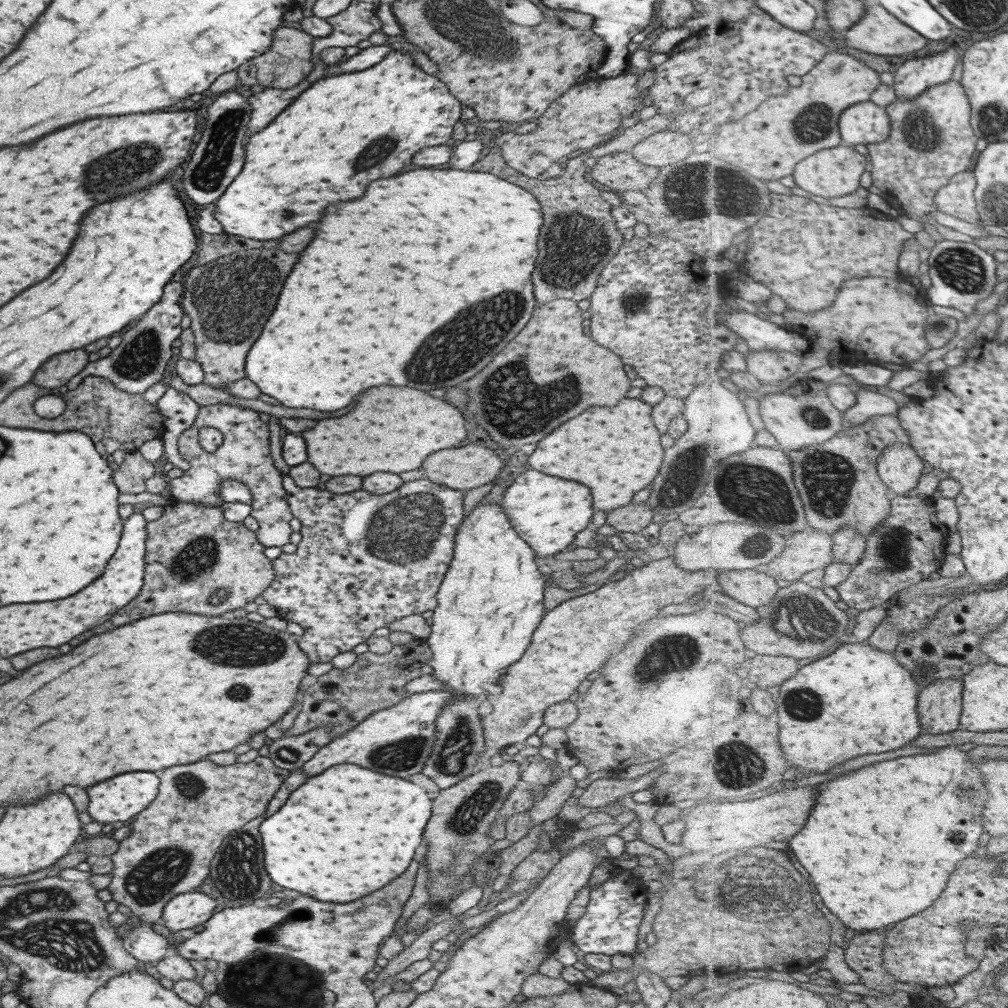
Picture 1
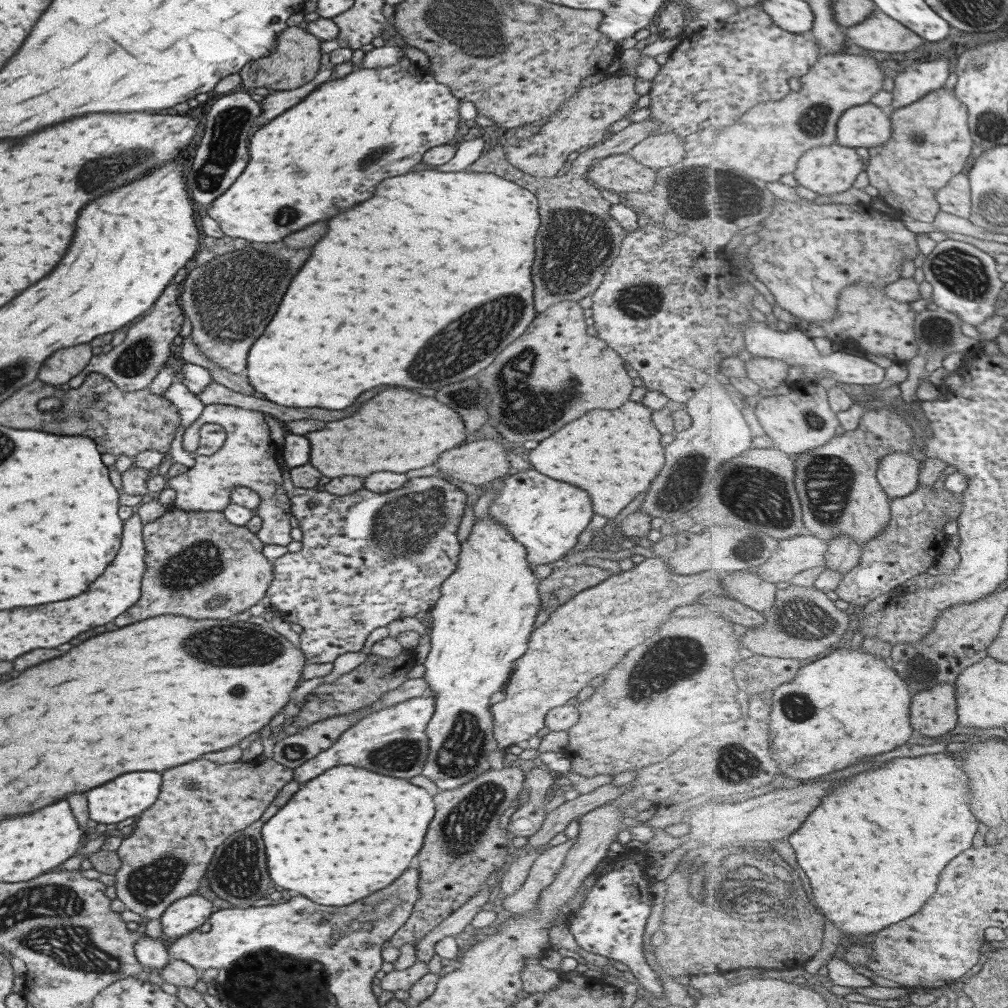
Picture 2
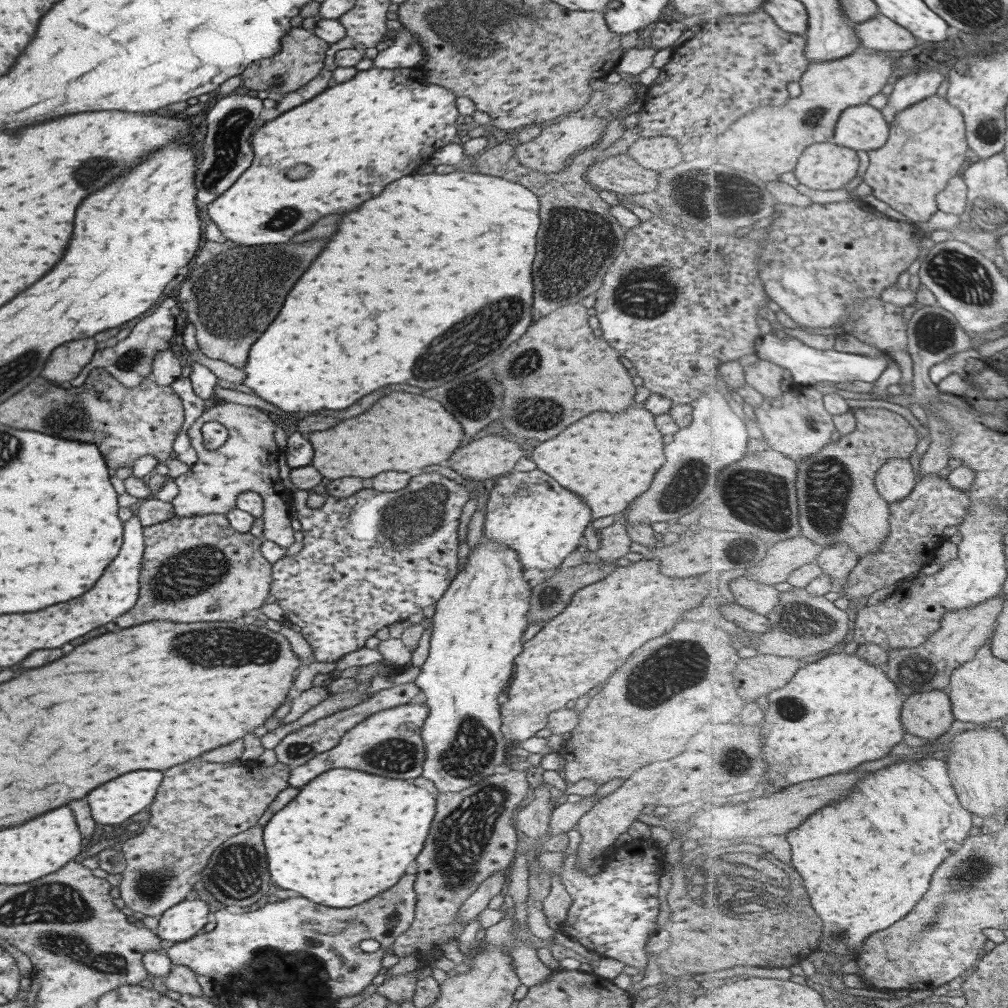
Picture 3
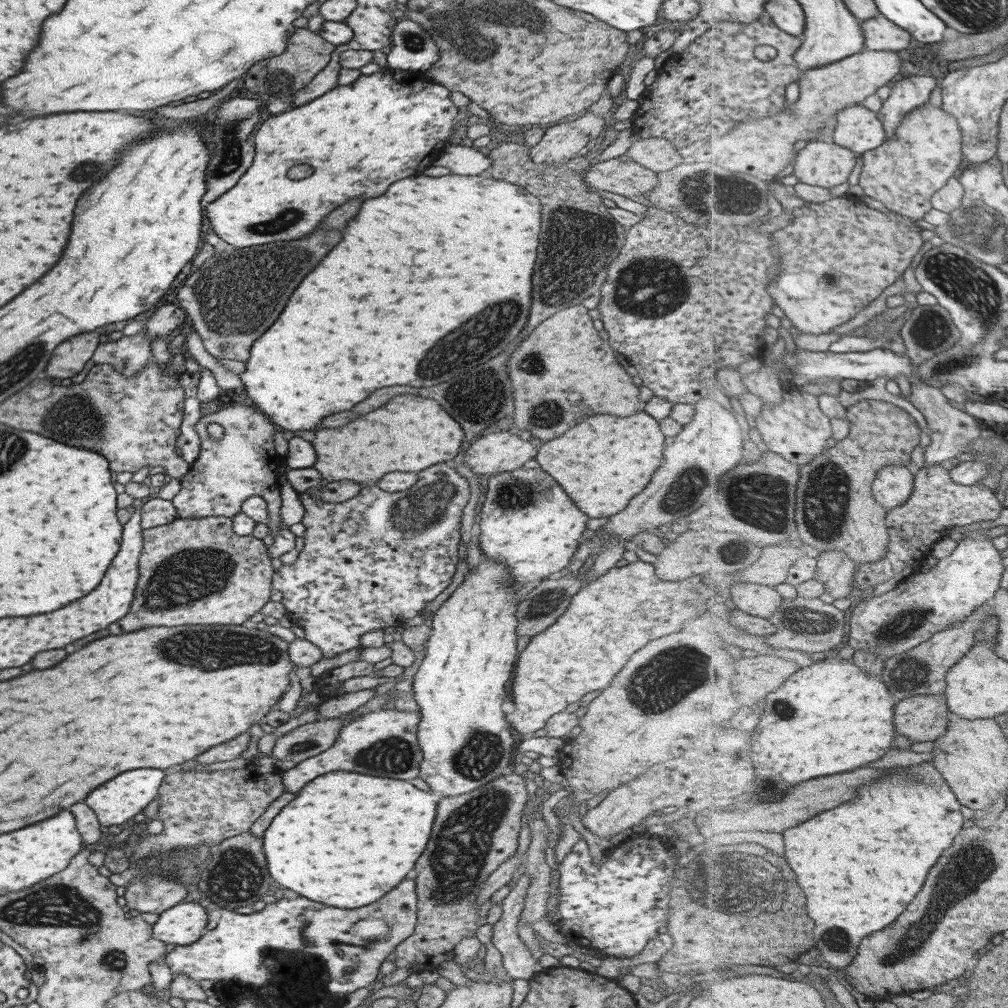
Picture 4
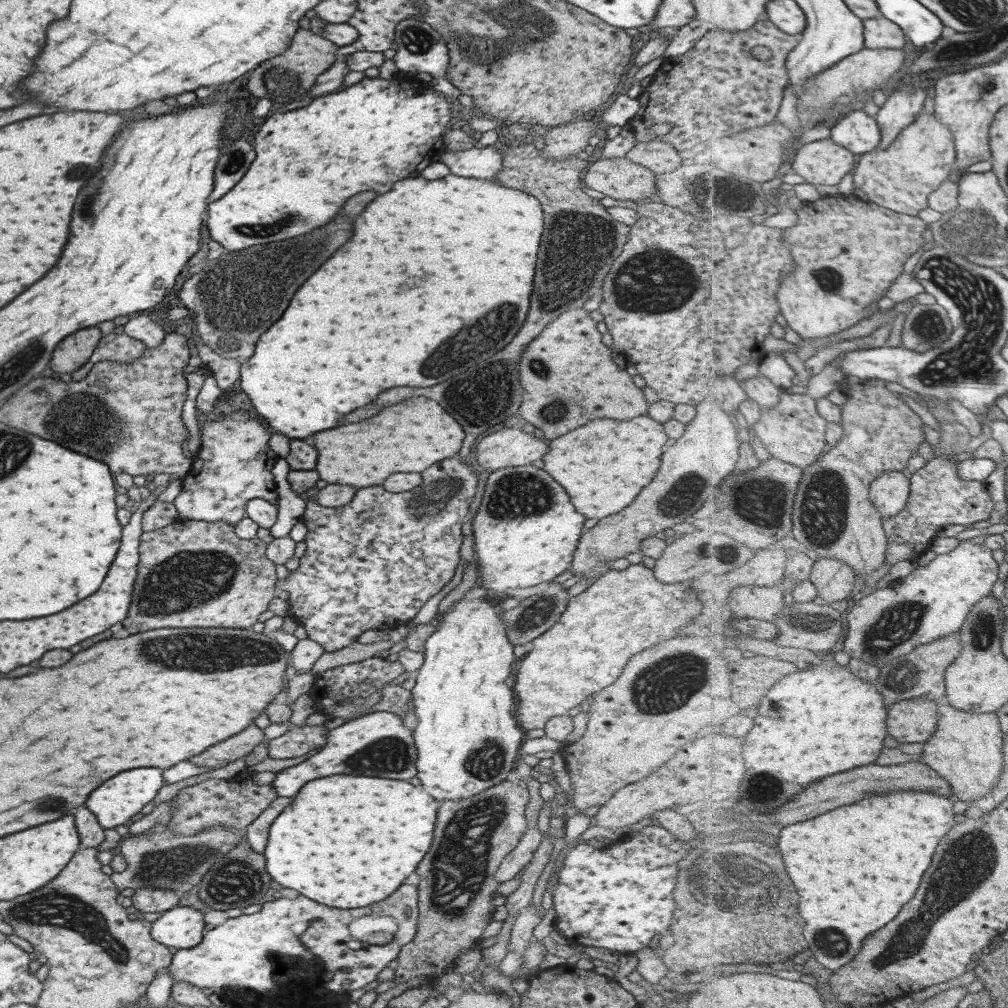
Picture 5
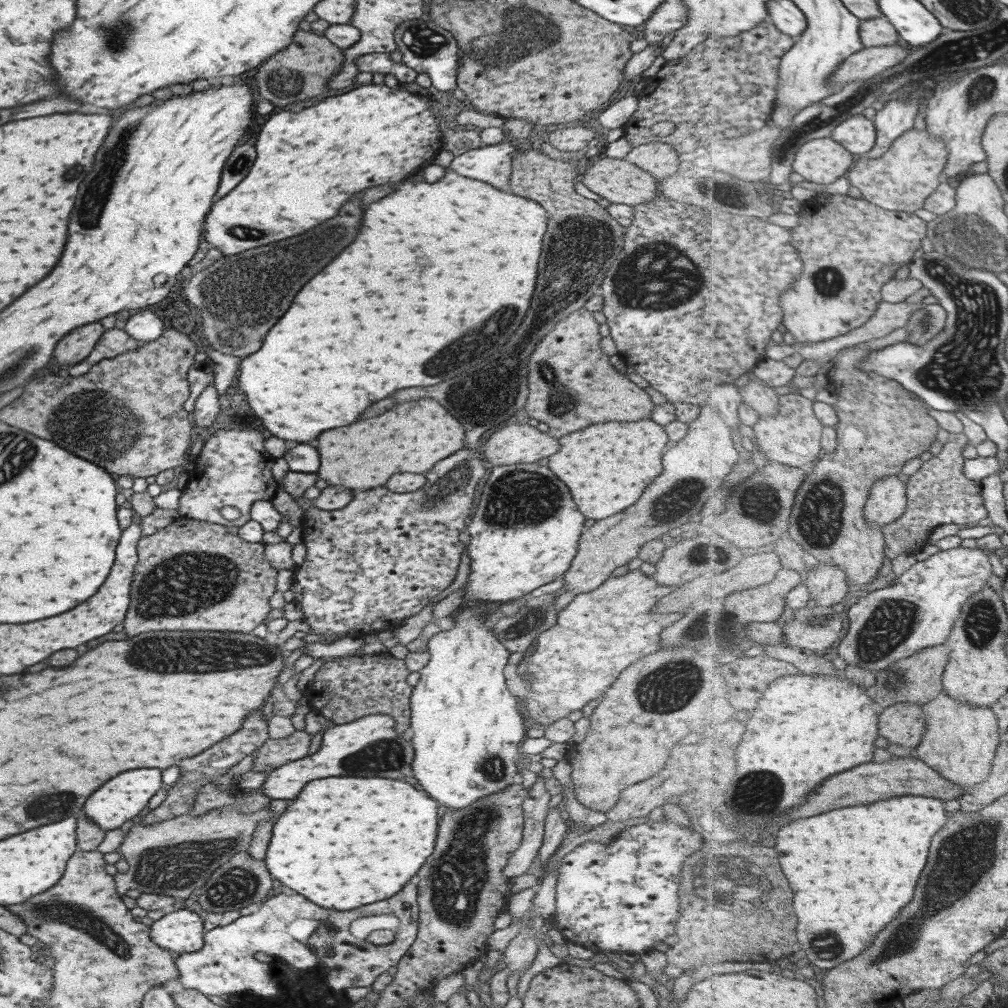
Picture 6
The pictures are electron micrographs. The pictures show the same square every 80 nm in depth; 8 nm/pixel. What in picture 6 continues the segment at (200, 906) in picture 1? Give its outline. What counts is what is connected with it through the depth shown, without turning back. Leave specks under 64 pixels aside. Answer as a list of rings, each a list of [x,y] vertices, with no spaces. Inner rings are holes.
[[[179,907],[153,921],[149,930],[151,942],[174,956],[197,952],[203,946],[203,935],[201,918]]]

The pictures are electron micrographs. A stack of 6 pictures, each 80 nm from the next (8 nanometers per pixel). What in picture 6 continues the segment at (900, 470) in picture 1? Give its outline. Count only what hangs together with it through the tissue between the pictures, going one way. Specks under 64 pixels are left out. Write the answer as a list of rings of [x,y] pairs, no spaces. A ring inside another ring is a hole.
[[[901,475],[883,477],[872,487],[866,519],[881,527],[900,519],[908,507],[908,486]]]

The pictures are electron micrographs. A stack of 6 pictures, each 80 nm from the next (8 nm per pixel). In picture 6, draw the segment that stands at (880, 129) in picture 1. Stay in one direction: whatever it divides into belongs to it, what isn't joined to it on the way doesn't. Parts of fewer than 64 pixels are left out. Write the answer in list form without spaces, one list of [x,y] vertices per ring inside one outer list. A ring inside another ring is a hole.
[[[861,113],[837,126],[832,137],[852,153],[865,156],[876,145],[878,130],[874,121]]]

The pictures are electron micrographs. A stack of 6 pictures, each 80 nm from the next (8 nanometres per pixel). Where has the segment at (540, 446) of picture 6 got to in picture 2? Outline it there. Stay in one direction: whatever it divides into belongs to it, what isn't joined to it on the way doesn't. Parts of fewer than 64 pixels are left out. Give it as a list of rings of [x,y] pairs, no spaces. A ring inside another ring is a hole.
[[[491,438],[451,448],[439,454],[433,466],[449,480],[477,487],[512,471],[503,447]]]

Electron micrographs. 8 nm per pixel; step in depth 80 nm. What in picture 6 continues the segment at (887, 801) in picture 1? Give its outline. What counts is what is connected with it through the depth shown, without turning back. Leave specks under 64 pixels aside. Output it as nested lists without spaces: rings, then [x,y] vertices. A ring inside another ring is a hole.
[[[903,796],[903,798],[891,798],[891,800],[881,800],[877,804],[871,806],[853,806],[853,808],[841,808],[835,812],[827,812],[823,816],[813,816],[813,818],[805,818],[805,820],[795,820],[791,824],[787,824],[785,828],[781,828],[779,832],[779,844],[777,850],[781,854],[781,866],[783,872],[787,874],[793,890],[795,890],[795,912],[799,916],[799,940],[805,946],[805,952],[811,958],[811,966],[814,969],[831,970],[839,967],[843,962],[855,959],[862,955],[863,946],[869,946],[873,942],[873,938],[899,916],[899,910],[905,908],[905,904],[909,904],[915,898],[915,888],[917,882],[927,866],[929,860],[929,848],[933,842],[933,836],[947,824],[947,806],[943,800],[935,800],[935,798],[925,798],[925,796]]]

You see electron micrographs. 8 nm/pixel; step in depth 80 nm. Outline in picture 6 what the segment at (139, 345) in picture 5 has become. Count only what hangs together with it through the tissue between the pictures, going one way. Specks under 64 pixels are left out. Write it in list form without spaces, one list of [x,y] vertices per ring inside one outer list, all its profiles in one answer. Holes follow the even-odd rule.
[[[115,327],[103,331],[103,334],[98,338],[92,351],[87,358],[73,366],[67,366],[68,374],[71,376],[81,376],[85,374],[96,362],[103,359],[119,356],[128,350],[137,348],[139,342],[130,338],[123,329]]]

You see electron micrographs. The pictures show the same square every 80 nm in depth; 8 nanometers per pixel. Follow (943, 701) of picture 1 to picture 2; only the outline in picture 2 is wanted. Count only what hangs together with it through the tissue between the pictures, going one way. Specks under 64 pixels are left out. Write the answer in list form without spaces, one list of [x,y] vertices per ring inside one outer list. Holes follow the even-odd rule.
[[[939,683],[914,694],[911,720],[921,735],[943,736],[959,724],[957,693],[955,683]]]

